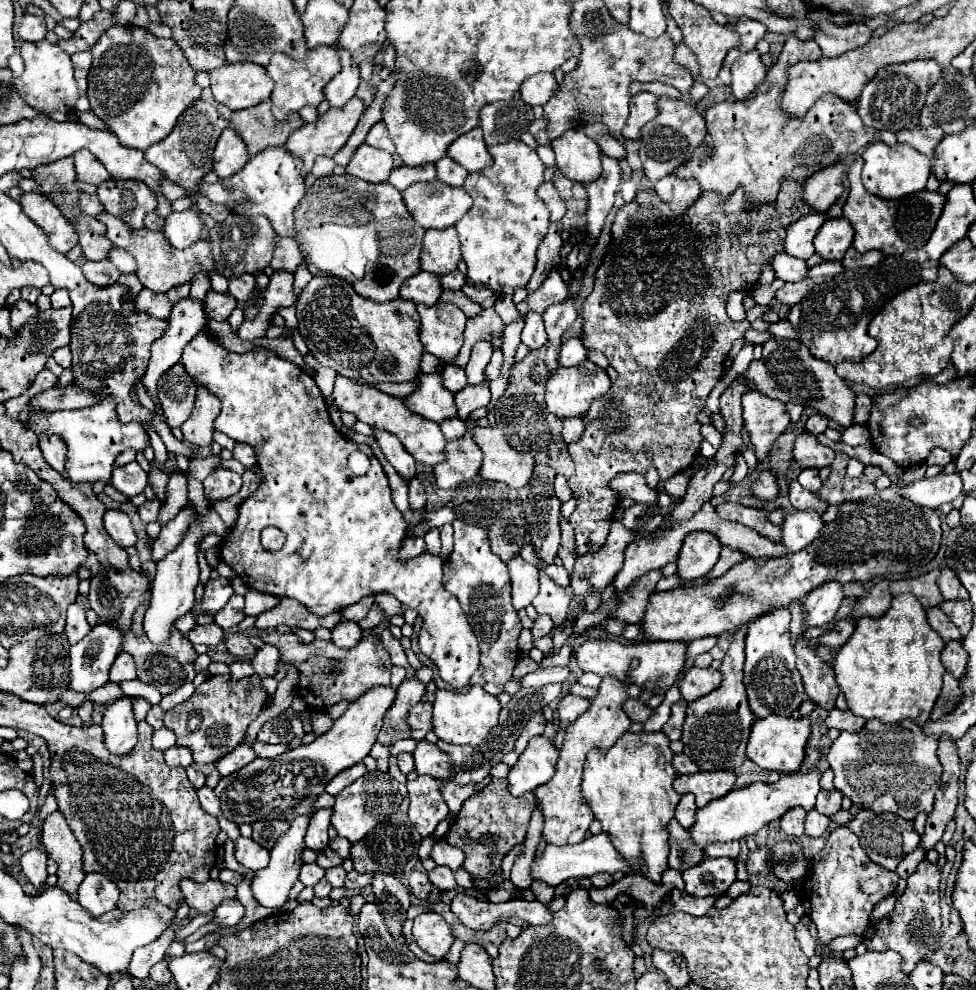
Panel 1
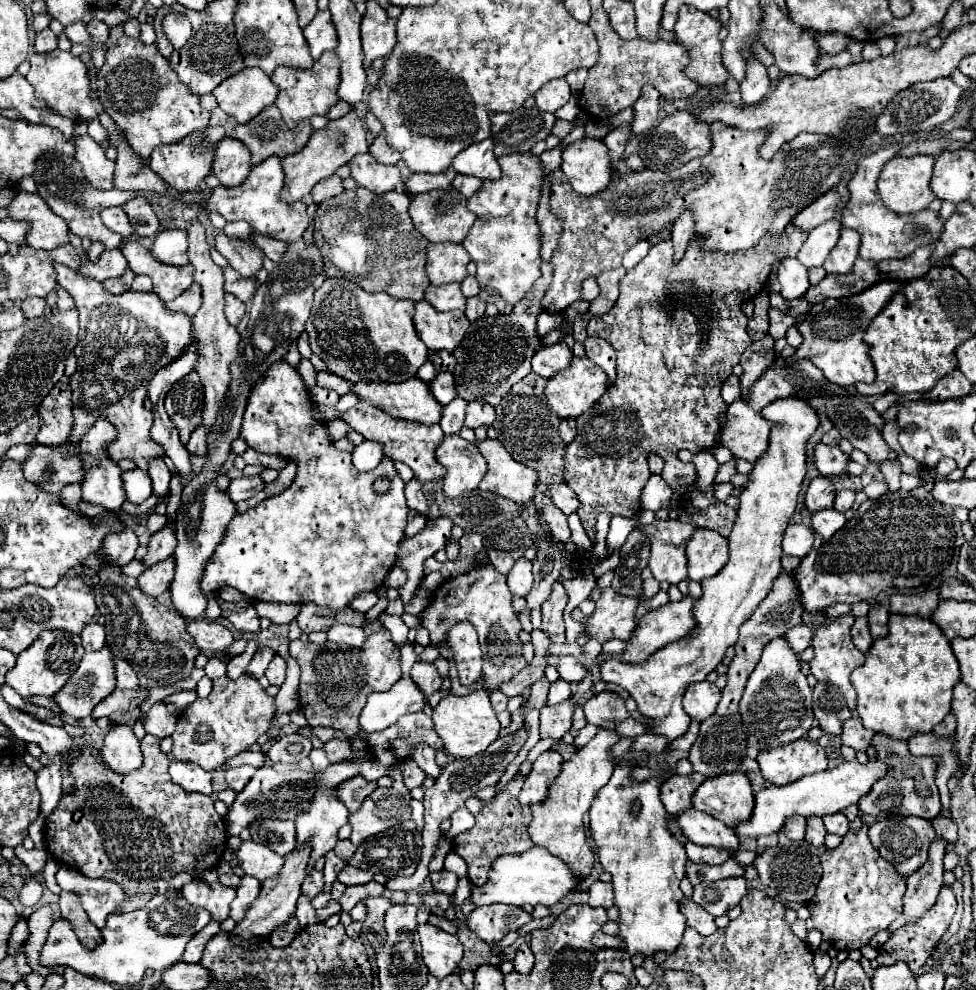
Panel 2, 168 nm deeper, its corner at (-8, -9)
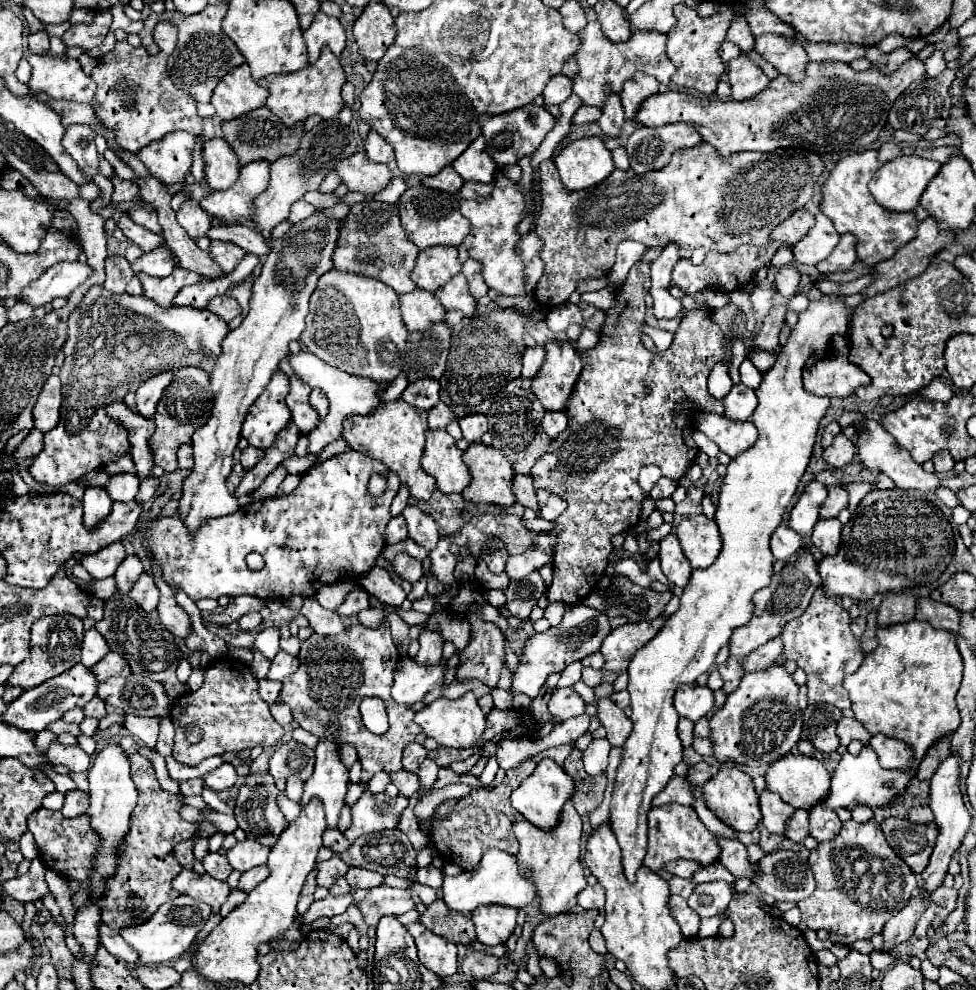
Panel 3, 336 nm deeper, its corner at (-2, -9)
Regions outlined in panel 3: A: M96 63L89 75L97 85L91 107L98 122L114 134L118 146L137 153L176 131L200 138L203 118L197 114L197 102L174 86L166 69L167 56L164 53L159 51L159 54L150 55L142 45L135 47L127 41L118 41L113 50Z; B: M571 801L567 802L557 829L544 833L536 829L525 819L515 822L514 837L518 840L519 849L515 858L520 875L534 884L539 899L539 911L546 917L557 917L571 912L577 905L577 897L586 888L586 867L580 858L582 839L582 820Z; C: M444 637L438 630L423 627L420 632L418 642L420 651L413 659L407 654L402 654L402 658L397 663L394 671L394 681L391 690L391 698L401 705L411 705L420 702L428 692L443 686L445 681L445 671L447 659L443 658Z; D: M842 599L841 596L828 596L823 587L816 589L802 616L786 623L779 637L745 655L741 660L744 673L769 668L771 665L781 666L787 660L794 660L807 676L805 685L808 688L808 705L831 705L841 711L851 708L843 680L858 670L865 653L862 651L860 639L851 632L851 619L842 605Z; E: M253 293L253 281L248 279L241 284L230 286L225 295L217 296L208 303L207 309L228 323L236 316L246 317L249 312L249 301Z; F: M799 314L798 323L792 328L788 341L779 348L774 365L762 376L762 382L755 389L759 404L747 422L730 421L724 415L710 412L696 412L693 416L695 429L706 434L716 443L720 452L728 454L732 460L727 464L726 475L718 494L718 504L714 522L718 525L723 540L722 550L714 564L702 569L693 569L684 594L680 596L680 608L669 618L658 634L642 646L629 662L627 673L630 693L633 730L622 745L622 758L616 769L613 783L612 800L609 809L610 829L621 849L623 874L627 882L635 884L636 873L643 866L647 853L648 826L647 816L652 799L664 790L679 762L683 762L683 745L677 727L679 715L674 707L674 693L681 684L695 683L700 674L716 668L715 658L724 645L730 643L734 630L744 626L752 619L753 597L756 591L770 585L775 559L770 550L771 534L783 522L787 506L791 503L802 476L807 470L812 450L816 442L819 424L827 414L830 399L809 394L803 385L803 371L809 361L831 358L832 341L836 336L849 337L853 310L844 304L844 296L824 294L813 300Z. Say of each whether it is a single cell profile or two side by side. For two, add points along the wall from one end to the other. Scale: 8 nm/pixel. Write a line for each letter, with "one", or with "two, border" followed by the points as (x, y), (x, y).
A: one
B: one
C: two, border (442, 656), (438, 661), (431, 664), (422, 664), (412, 659)
D: two, border (779, 637), (782, 651), (772, 662), (773, 664)
E: two, border (225, 295), (229, 295), (238, 304), (241, 314)
F: two, border (747, 421), (757, 430), (756, 438), (749, 447), (743, 449), (732, 459)

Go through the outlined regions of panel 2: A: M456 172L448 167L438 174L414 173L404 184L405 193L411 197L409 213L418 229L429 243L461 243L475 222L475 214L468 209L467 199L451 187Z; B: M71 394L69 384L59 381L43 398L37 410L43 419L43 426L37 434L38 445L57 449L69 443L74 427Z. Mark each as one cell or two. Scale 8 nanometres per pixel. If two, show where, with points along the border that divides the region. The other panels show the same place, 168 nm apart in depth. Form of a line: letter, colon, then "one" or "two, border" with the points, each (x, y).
A: two, border (451, 187), (431, 189), (411, 197)
B: one

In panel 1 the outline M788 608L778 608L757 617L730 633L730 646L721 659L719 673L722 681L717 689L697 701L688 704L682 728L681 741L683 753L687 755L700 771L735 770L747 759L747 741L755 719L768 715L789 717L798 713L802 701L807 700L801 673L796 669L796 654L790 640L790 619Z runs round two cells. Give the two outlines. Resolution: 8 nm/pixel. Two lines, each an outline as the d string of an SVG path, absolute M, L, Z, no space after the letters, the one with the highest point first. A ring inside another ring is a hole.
M781 607L747 623L743 683L748 706L755 719L773 714L789 717L798 713L802 701L807 700L801 673L796 669L797 658L790 640L790 616L788 608Z
M744 624L729 635L730 646L725 651L719 668L722 676L720 686L708 695L688 704L681 735L683 753L698 766L700 771L735 770L747 759L747 741L755 721L754 714L748 706L743 683L747 631L748 626Z

